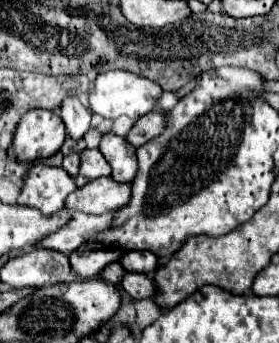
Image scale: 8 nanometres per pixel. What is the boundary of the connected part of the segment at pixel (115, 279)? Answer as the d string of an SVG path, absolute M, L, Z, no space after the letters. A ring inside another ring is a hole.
M117 261L117 263L111 263L111 265L107 265L105 269L103 269L103 279L105 281L109 281L109 283L113 283L113 285L117 285L117 283L121 283L121 279L125 277L125 269L121 269L121 263Z

